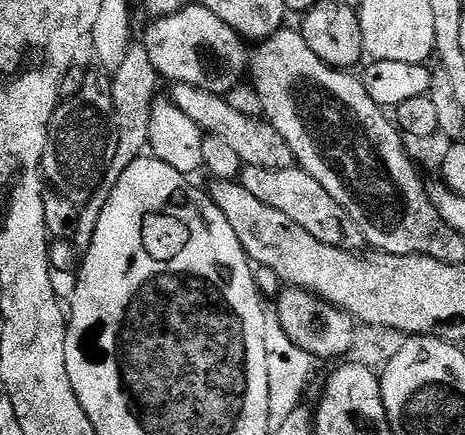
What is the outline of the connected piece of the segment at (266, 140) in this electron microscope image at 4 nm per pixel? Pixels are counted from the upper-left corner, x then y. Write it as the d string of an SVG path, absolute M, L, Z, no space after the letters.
M172 83L170 88L169 99L177 106L177 110L181 110L185 118L193 118L193 122L197 122L199 129L206 135L221 138L221 142L227 143L246 167L261 166L275 171L296 167L297 161L291 147L266 119L245 118L245 114L237 114L237 110L229 106L226 98L209 94L197 86Z

